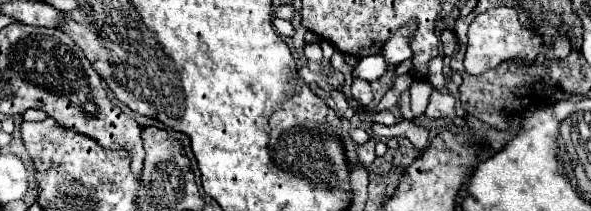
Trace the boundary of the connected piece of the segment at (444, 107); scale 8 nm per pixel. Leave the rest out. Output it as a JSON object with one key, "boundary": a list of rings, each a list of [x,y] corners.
{"boundary":[[[435,90],[435,92],[431,94],[431,100],[429,100],[429,106],[427,106],[425,114],[427,114],[429,118],[441,118],[441,116],[455,118],[453,106],[455,106],[455,94]]]}

